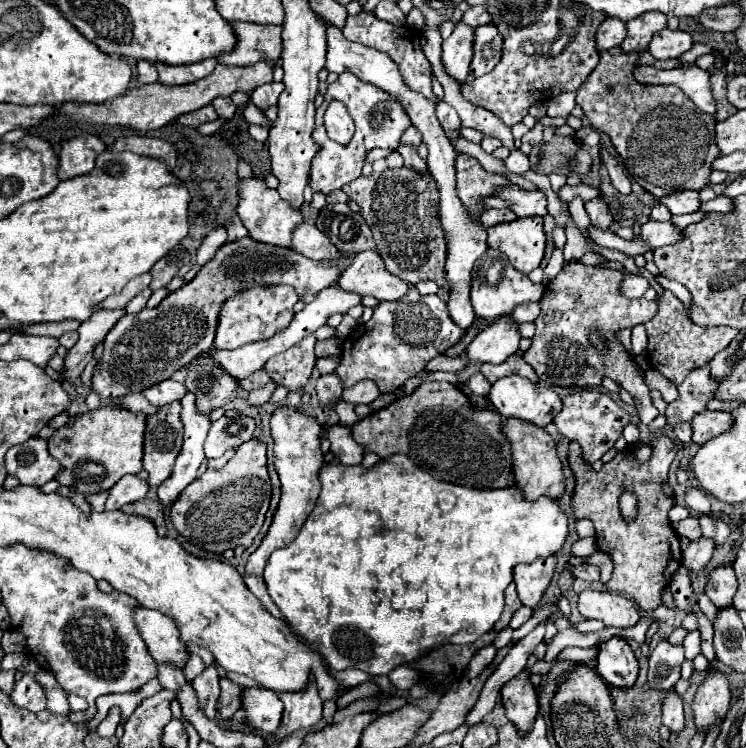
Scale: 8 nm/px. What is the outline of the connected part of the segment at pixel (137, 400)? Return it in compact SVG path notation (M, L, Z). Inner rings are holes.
M142 394L140 396L124 396L124 398L116 400L116 402L120 402L124 408L128 408L132 412L144 412L144 414L150 414L150 416L158 412L158 408L152 406L152 404L148 404Z

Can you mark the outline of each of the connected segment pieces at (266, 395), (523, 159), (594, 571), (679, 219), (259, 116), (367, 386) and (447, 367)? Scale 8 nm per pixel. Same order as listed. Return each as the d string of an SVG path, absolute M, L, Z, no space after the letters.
M269 382L263 388L253 390L249 393L247 402L250 405L260 406L263 403L267 402L274 390L276 389L277 385L274 382Z
M512 150L512 154L506 158L506 166L514 174L524 174L524 172L530 170L530 160L520 150Z
M582 564L582 566L576 566L572 568L572 574L580 580L586 580L586 582L596 582L600 578L600 568L598 566L590 566L590 564Z
M698 211L692 214L685 214L685 215L672 215L671 221L675 226L684 229L692 223L699 222L706 215L707 214L702 211Z
M248 100L246 106L244 106L244 118L246 118L248 122L254 122L254 124L270 124L268 118L264 116L264 112L262 112L260 108L256 108L252 100Z
M360 380L358 384L344 388L344 392L342 392L342 400L352 402L352 404L370 404L378 396L380 396L380 390L372 380Z
M436 356L426 368L428 370L444 370L444 372L462 372L462 370L466 370L466 366L468 366L468 358L464 358L464 356L458 356L458 358L448 358L448 356Z

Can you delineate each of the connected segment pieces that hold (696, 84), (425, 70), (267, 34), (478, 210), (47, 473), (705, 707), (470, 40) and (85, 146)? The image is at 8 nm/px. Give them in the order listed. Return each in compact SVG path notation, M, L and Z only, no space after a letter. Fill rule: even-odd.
M682 64L674 70L656 70L650 66L638 66L634 78L642 84L672 84L678 86L702 112L716 116L716 104L712 98L710 76L696 64Z
M360 12L358 16L348 16L346 20L346 26L342 30L342 34L352 40L352 42L358 42L358 44L364 44L368 48L374 48L374 50L380 50L380 52L388 52L388 56L400 66L400 72L406 80L406 84L428 96L428 99L435 104L438 103L435 96L432 96L432 68L426 60L426 56L422 54L422 48L420 48L420 38L414 36L412 32L404 32L404 30L394 30L394 26L390 22L384 22L384 20L378 20L374 14L366 14L366 12Z
M230 24L236 44L230 52L218 58L224 66L250 66L260 60L280 60L282 54L282 28L262 24Z
M466 154L456 156L454 168L456 168L458 198L476 220L480 220L480 216L488 210L486 206L482 206L482 200L488 196L496 196L502 188L510 186L508 178L488 174L476 158Z
M32 438L24 444L16 444L6 452L6 472L14 478L20 480L20 484L30 484L30 486L44 486L50 482L60 470L60 462L54 460L48 454L48 444L42 438Z
M710 666L708 676L706 676L704 684L698 688L694 704L692 704L696 728L710 730L712 724L718 724L724 720L728 708L730 708L728 678Z
M458 22L454 32L442 44L442 62L448 74L460 82L466 82L468 66L472 60L472 44L474 44L474 28L464 22Z
M78 136L62 144L58 154L58 172L60 180L68 180L74 176L82 176L94 168L96 156L106 150L104 142L96 136Z

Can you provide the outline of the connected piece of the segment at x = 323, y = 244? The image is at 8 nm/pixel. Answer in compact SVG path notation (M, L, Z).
M306 222L300 224L300 228L296 228L296 232L292 234L292 244L296 252L312 260L326 262L326 260L340 258L338 248L314 224L306 224Z

